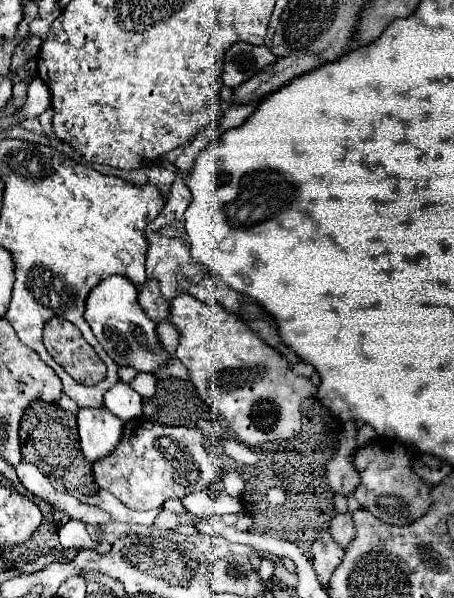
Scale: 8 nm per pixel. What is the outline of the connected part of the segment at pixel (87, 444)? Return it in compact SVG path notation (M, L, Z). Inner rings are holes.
M79 408L77 430L85 458L95 462L97 458L103 458L115 450L117 442L121 440L123 422L107 408Z

